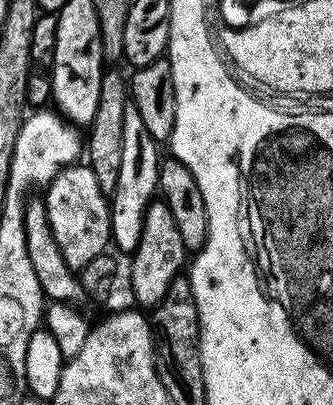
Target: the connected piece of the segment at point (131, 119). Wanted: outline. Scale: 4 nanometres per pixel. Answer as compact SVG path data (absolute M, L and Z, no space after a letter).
M132 102L124 106L124 158L120 162L120 175L116 178L116 190L109 201L110 238L113 247L126 254L133 254L140 246L140 234L144 230L144 214L158 192L159 141L148 134L140 119L140 110Z

